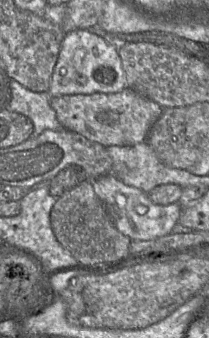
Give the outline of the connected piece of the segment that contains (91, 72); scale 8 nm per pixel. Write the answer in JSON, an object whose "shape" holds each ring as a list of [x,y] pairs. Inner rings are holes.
{"shape":[[[86,29],[65,33],[49,87],[51,97],[75,94],[117,93],[127,88],[118,50]]]}

